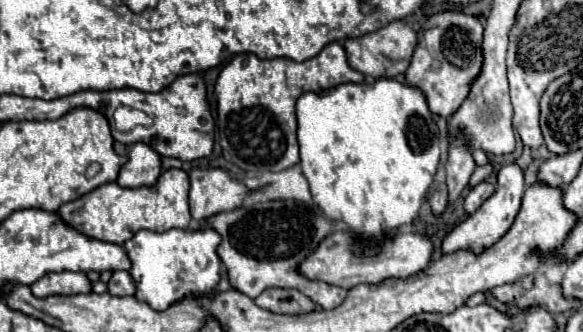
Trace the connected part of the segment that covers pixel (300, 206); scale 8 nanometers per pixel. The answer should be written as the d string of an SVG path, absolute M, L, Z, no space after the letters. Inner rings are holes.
M267 200L213 214L199 228L213 228L221 234L217 254L227 270L229 284L249 298L257 298L265 288L295 288L321 308L331 310L347 296L347 290L307 280L299 272L299 264L305 260L305 242L323 242L331 234L331 220L317 206L307 206L299 200Z

